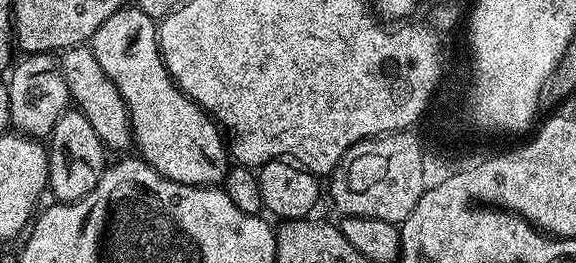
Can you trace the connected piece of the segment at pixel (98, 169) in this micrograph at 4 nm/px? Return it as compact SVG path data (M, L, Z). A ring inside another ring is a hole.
M76 107L65 110L64 115L57 120L55 127L47 138L49 150L49 183L50 194L54 193L58 202L78 201L101 182L107 168L107 150L104 143L95 135L95 127L87 123L87 115Z

